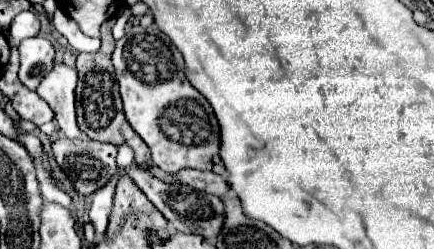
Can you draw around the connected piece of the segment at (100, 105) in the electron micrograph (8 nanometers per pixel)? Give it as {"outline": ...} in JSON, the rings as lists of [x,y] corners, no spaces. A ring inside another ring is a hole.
{"outline":[[[109,18],[109,22],[105,22],[105,26],[101,26],[101,48],[93,54],[79,54],[77,56],[77,72],[79,72],[79,84],[77,84],[77,126],[79,130],[91,138],[91,140],[99,140],[99,142],[111,142],[115,146],[119,146],[121,142],[127,142],[133,152],[135,152],[135,164],[145,166],[149,156],[149,148],[145,142],[141,142],[141,138],[137,136],[137,132],[129,126],[125,114],[123,114],[123,106],[121,106],[121,96],[119,96],[119,84],[115,78],[115,68],[111,64],[111,54],[115,50],[115,40],[111,36],[111,28],[115,24],[117,18]]]}

